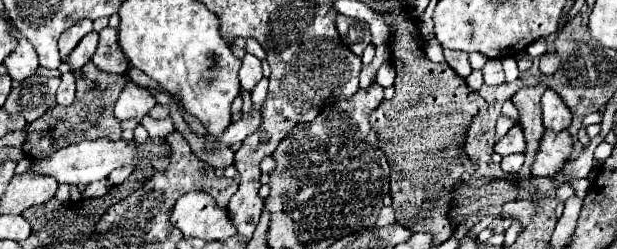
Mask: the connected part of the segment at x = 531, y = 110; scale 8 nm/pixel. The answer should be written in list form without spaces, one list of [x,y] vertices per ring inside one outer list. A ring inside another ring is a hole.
[[[537,86],[537,88],[521,88],[511,102],[515,104],[515,108],[519,110],[519,126],[525,132],[525,140],[527,140],[527,152],[525,152],[525,164],[519,172],[519,180],[523,180],[523,184],[531,186],[531,166],[535,162],[537,150],[539,150],[539,140],[543,136],[543,122],[541,122],[541,96],[545,92],[545,86]]]

